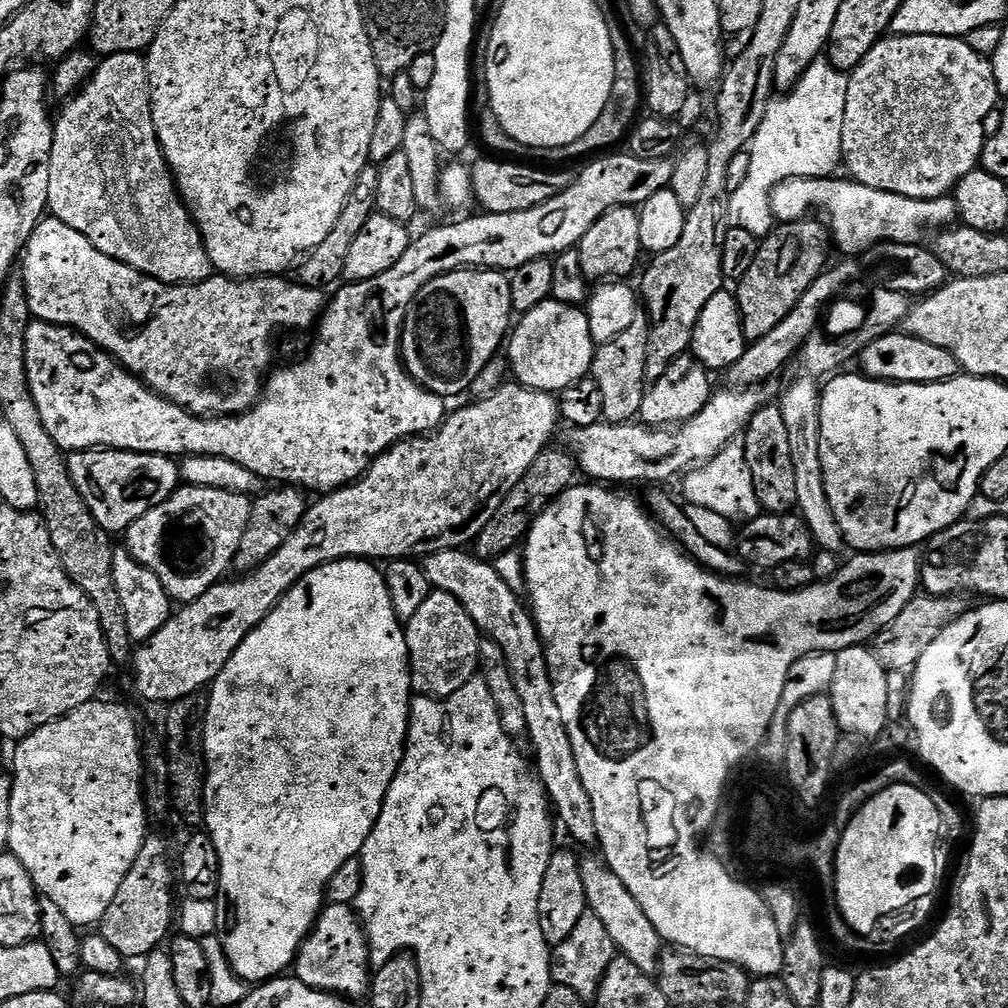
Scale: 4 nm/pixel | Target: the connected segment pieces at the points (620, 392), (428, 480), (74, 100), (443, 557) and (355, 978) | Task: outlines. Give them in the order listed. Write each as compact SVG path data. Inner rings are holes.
M638 314L618 338L599 345L592 355L591 377L602 394L601 417L605 424L626 424L640 415L642 398L646 391L646 358L648 357L648 318Z
M519 382L505 383L495 392L472 403L476 404L458 409L453 416L452 413L445 415L444 423L435 432L393 444L368 465L359 479L321 495L317 499L320 501L305 511L304 517L297 522L280 548L255 565L249 576L240 576L237 580L221 579L209 586L197 600L187 601L181 612L180 609L173 611L167 622L147 642L137 647L140 649L136 652L136 673L132 676L137 694L144 700L171 702L192 696L199 688L207 689L241 641L268 616L286 589L300 577L334 560L398 560L398 550L402 554L402 550L414 542L456 526L456 522L464 520L472 512L476 496L480 500L488 494L492 480L496 486L502 476L510 476L518 470L528 472L530 466L534 466L534 458L538 458L538 454L553 443L556 424L561 423L560 406L553 393L525 388Z
M119 52L101 59L96 71L67 103L60 117L55 117L52 130L52 149L47 162L47 211L57 220L66 222L70 230L78 230L78 234L102 250L102 254L138 270L143 276L153 276L163 284L194 284L213 275L200 231L176 190L152 129L145 57L139 52Z
M447 548L441 552L432 552L423 557L422 571L435 591L450 594L462 602L466 614L470 614L476 624L477 633L497 644L522 704L526 740L532 743L532 752L536 755L534 772L548 797L551 811L558 824L560 819L561 826L578 843L595 845L594 808L590 806L590 798L582 786L582 780L578 778L574 750L564 729L562 714L558 714L558 702L554 702L552 680L548 677L548 665L544 662L544 646L540 643L540 634L531 611L522 600L520 605L516 597L517 589L507 584L489 561L481 560L471 551Z
M325 903L321 907L315 924L296 951L294 975L319 992L331 992L345 998L363 997L367 993L370 983L368 939L364 937L360 918L352 904Z

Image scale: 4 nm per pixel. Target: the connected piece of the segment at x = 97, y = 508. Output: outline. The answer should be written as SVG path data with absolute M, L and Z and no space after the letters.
M85 450L73 452L67 457L67 474L77 495L88 507L96 520L97 528L103 530L107 524L125 524L127 528L138 517L146 514L161 498L172 495L181 483L178 464L173 457L155 456L149 452L118 452L115 450Z

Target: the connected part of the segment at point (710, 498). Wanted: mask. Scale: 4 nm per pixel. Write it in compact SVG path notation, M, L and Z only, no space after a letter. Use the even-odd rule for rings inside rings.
M731 442L725 445L716 456L691 469L683 480L683 499L689 504L714 510L731 522L747 522L762 515L758 494L754 494L754 482L750 478L750 466L746 466L743 443Z

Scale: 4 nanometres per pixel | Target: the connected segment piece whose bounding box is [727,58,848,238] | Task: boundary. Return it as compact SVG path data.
M827 59L813 62L802 78L780 100L768 103L766 118L754 134L747 149L750 170L742 186L728 193L728 228L750 230L758 238L772 231L774 221L770 210L770 198L774 186L790 178L828 178L842 164L842 122L846 118L846 90L848 76L835 68Z

